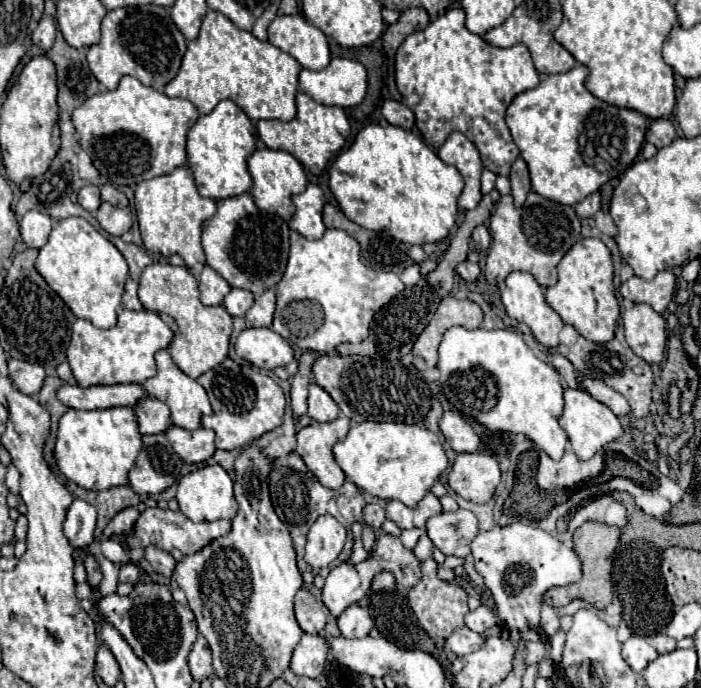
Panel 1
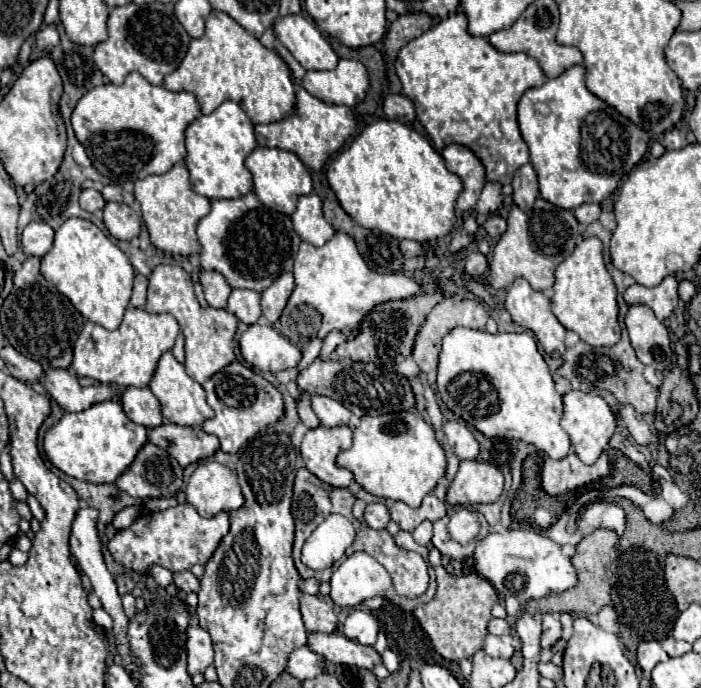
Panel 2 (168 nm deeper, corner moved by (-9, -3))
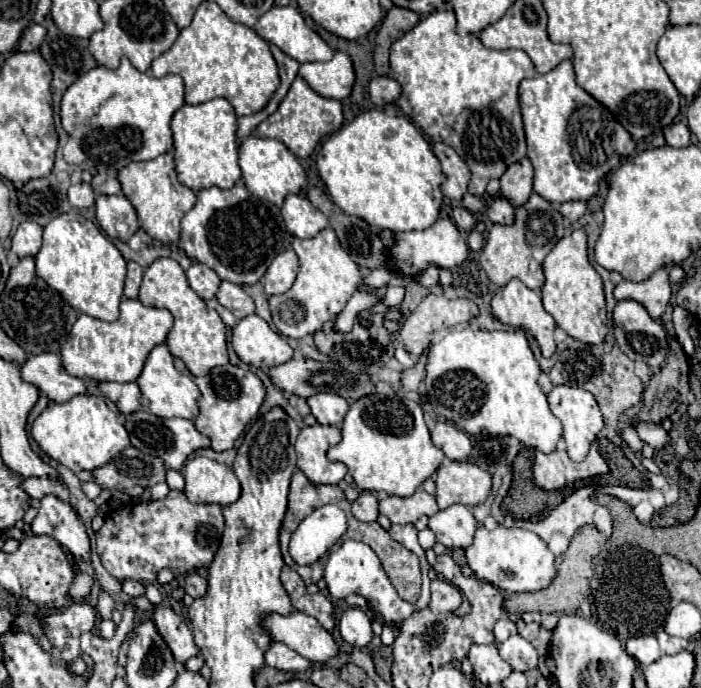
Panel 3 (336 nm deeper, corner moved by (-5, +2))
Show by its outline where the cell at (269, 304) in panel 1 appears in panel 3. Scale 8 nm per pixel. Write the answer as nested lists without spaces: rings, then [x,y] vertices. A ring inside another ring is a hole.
[[[288,249],[288,253],[282,253],[280,257],[276,257],[276,261],[272,261],[268,273],[262,277],[264,293],[272,297],[288,291],[296,279],[296,273],[298,273],[298,257],[292,249]]]

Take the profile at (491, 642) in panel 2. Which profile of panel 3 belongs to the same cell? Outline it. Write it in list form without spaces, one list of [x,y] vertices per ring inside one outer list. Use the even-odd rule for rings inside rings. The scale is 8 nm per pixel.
[[[510,637],[504,643],[498,643],[498,653],[516,671],[534,669],[538,663],[538,653],[534,645],[522,637]]]

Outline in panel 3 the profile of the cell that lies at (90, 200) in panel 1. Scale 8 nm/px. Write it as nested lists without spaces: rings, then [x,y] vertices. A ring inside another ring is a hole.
[[[78,183],[68,189],[68,201],[72,207],[78,207],[78,209],[92,207],[96,201],[96,193],[92,191],[92,187],[88,183]]]

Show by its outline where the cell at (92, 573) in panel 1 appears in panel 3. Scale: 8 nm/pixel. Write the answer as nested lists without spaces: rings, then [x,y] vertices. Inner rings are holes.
[[[126,579],[126,581],[122,583],[122,591],[124,591],[130,599],[134,599],[134,597],[138,597],[138,595],[144,595],[144,585],[142,585],[140,581]]]

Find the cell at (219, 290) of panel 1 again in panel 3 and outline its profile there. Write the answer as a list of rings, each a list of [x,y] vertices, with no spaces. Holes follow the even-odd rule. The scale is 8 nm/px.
[[[194,263],[188,271],[186,271],[188,283],[190,287],[198,293],[198,297],[202,299],[212,299],[218,293],[218,287],[222,283],[222,279],[208,267],[208,265],[200,265]]]

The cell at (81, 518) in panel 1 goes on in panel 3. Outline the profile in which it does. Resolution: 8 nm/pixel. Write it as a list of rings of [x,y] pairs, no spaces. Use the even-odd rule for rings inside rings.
[[[46,495],[40,501],[36,519],[32,521],[34,535],[50,535],[66,547],[78,561],[90,561],[90,541],[80,515],[56,495]]]

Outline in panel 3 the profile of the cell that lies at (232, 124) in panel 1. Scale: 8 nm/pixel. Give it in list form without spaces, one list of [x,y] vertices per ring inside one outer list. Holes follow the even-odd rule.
[[[212,99],[200,105],[184,105],[172,117],[174,159],[178,179],[192,191],[218,187],[232,189],[242,177],[238,165],[238,117],[226,99]]]

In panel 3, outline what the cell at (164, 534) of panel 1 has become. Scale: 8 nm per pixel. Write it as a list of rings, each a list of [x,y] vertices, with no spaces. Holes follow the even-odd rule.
[[[170,491],[164,499],[148,503],[130,503],[122,509],[114,509],[106,515],[102,529],[96,533],[96,549],[106,571],[118,579],[136,581],[156,581],[156,573],[164,567],[172,569],[176,575],[188,573],[196,567],[208,567],[218,551],[220,537],[224,533],[224,517],[220,505],[192,505],[182,491]]]

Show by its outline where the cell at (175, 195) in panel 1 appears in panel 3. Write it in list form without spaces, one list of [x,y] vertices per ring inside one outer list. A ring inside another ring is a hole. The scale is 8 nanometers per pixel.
[[[164,153],[152,161],[126,165],[118,173],[118,181],[122,183],[124,195],[136,209],[144,231],[152,239],[158,239],[162,243],[174,243],[180,239],[180,221],[184,213],[188,213],[188,209],[192,209],[192,205],[196,203],[196,193],[178,181],[174,153]]]

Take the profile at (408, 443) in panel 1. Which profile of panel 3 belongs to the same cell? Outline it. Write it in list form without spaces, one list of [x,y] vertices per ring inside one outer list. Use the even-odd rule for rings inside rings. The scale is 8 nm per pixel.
[[[372,395],[350,405],[342,425],[342,441],[328,449],[328,459],[344,463],[362,491],[386,491],[388,495],[412,497],[414,491],[436,473],[444,453],[434,447],[422,407],[416,401]]]

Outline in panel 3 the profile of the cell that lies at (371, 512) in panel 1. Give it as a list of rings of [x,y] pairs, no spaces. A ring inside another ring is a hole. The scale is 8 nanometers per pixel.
[[[362,491],[360,497],[352,503],[352,515],[358,521],[376,521],[378,519],[378,499],[370,491]]]

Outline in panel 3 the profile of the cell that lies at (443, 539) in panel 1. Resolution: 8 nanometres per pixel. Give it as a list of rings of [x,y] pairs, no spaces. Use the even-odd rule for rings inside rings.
[[[450,505],[430,517],[428,527],[444,547],[468,547],[478,529],[478,521],[466,505]]]

